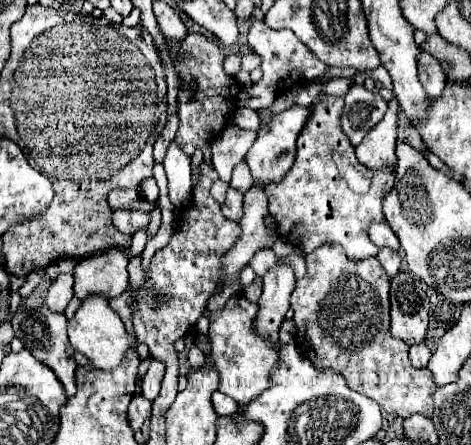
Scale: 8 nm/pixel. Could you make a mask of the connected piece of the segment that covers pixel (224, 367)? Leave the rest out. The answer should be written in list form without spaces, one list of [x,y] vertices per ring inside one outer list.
[[[242,294],[232,296],[226,306],[210,316],[210,346],[212,346],[212,366],[216,368],[220,382],[218,390],[230,398],[234,398],[240,406],[248,404],[256,396],[260,396],[264,390],[272,386],[270,374],[280,362],[280,346],[276,342],[266,340],[264,336],[256,332],[256,322],[258,316],[258,304],[252,304],[246,300]]]

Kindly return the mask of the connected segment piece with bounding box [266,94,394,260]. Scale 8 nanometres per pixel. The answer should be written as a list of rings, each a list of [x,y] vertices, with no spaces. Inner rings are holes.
[[[322,94],[320,102],[312,106],[312,114],[298,136],[298,152],[290,174],[286,174],[276,186],[266,188],[268,212],[280,224],[280,238],[302,246],[304,252],[312,252],[324,244],[340,244],[348,258],[362,260],[378,254],[378,248],[368,240],[368,224],[384,220],[382,194],[392,188],[394,172],[372,172],[356,160],[352,144],[340,130],[338,118],[342,106],[344,100],[330,94]],[[332,150],[338,150],[350,162],[344,180],[330,158]]]

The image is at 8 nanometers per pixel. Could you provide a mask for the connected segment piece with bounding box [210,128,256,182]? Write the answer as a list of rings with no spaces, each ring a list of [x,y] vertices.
[[[224,128],[214,140],[212,140],[212,164],[220,178],[224,182],[230,182],[232,168],[244,160],[248,146],[252,146],[252,140],[256,138],[254,130],[232,130]]]

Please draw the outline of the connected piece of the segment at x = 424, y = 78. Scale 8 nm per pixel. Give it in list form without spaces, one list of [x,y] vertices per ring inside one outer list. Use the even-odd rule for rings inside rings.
[[[426,50],[420,52],[418,76],[430,98],[438,98],[442,94],[442,90],[446,86],[446,74],[444,74],[444,68],[440,66],[440,60],[434,54],[430,54]]]

